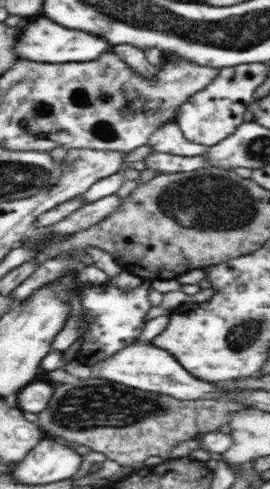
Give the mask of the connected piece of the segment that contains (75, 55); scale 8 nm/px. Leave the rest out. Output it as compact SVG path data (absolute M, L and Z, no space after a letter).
M38 18L24 28L16 48L20 50L18 58L34 62L90 62L92 58L100 58L101 54L112 50L113 46L103 37L80 34L80 30L64 30L62 26L56 26L56 22L48 22L48 18Z

